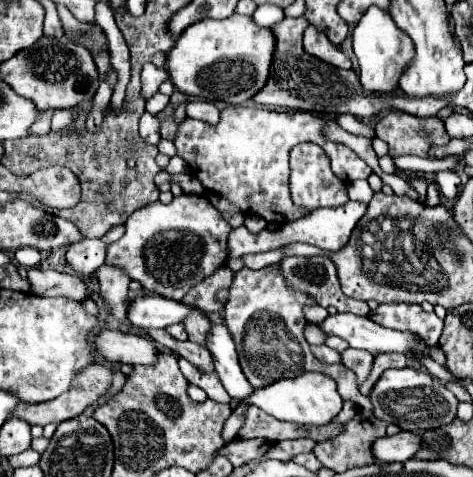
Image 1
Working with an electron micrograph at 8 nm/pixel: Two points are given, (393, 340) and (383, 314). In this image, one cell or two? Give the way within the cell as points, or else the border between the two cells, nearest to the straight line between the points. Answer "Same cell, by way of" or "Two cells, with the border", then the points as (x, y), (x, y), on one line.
Two cells, with the border (368, 316), (374, 323), (378, 323), (382, 327), (417, 335), (417, 338), (420, 338), (421, 342), (424, 342), (425, 346), (430, 348)

